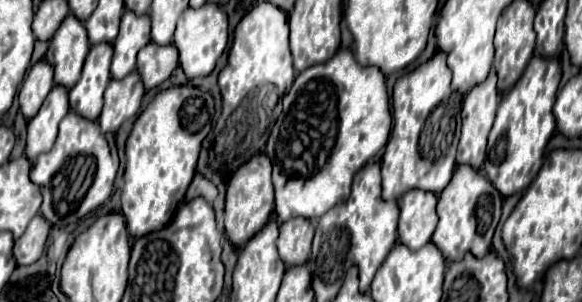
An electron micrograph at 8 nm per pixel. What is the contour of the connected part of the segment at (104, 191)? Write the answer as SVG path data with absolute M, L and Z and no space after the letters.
M68 111L60 121L60 131L54 147L48 153L38 155L30 179L42 185L42 207L40 213L50 225L76 225L88 211L102 205L110 193L118 171L118 163L110 155L108 141L96 121L84 119L74 111Z

